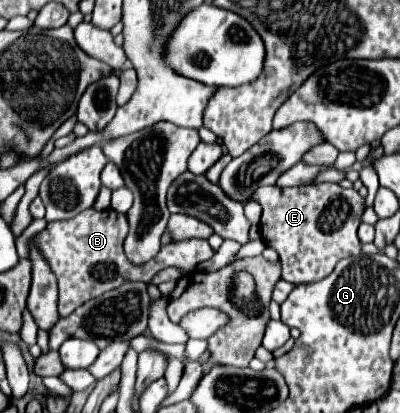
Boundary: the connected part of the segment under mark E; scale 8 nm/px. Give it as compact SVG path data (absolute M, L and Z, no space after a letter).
M329 182L295 188L263 186L253 194L253 198L263 206L259 224L261 236L281 258L283 280L295 286L317 282L329 276L341 258L361 254L357 228L361 224L361 214L365 212L365 198L355 188L347 190Z

